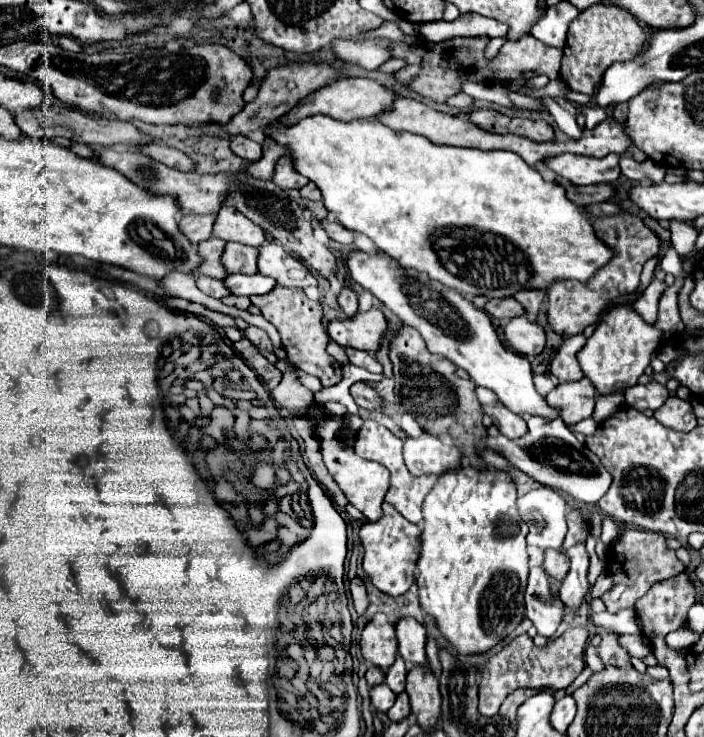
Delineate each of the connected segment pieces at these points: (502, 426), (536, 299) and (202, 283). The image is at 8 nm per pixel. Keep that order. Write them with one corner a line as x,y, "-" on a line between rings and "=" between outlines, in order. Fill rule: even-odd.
502,403
498,405
486,405
484,407
484,413
492,417
494,425
498,427
498,431
502,435
506,435
508,439
520,439
522,435
526,435
528,427
526,427
526,421
518,415
514,415
510,409
506,409
=
524,289
524,291
518,291
518,295
514,295
514,299
518,299
518,303
522,303
528,319
532,319
532,321
536,319
544,297
546,297
546,291
538,291
538,289
=
198,275
198,289
200,289
202,293
210,295
210,297
216,297
216,299
230,295
230,291
224,287
222,281
210,279
210,277
204,277
204,275

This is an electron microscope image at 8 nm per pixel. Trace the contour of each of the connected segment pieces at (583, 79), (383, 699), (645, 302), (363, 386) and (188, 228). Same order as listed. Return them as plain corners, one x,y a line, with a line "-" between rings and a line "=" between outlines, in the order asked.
606,3
590,5
588,9
580,11
578,17
568,27
560,79
570,89
592,95
594,89
600,87
604,71
614,61
636,59
644,51
644,47
646,47
646,31
638,25
638,21
628,11
622,11
=
382,683
382,685
370,689
370,701
372,701
372,705
374,705
378,711
386,713
386,711
394,705
396,695
390,691
390,687
388,687
386,683
=
652,281
644,291
642,291
642,295
630,305
646,323
654,323
656,321
656,311
658,311
658,299
660,299
660,295
664,293
664,289
666,289
666,285
664,285
664,281
=
354,383
350,387
350,393
354,397
354,401
364,407
364,409
378,409
380,407
380,395
368,385
368,383
=
186,215
178,225
180,231
190,239
190,243
198,245
202,239
210,237
214,219
216,215

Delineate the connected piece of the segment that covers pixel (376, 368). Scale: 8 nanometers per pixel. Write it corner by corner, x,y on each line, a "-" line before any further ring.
346,349
346,355
348,355
350,363
356,367
362,367
370,373
382,373
382,365
376,361
376,357
372,353
358,351
358,349

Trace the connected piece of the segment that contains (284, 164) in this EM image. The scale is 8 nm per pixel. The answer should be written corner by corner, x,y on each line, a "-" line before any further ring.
284,155
278,159
274,183
278,183
282,189
292,189
292,187
300,189
308,183
308,179
304,175
298,175
298,171
294,171
294,159
290,155

